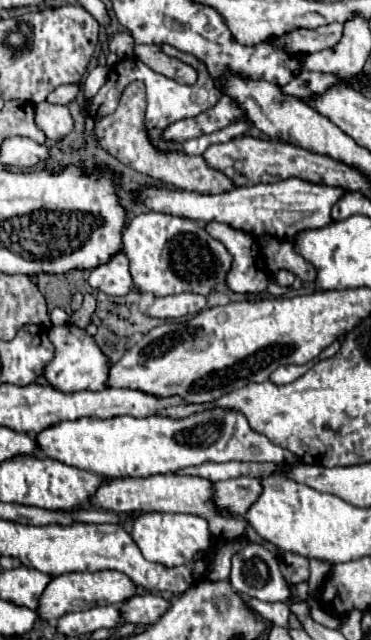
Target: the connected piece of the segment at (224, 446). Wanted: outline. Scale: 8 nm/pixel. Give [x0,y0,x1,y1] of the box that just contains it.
[36,409,298,477]

